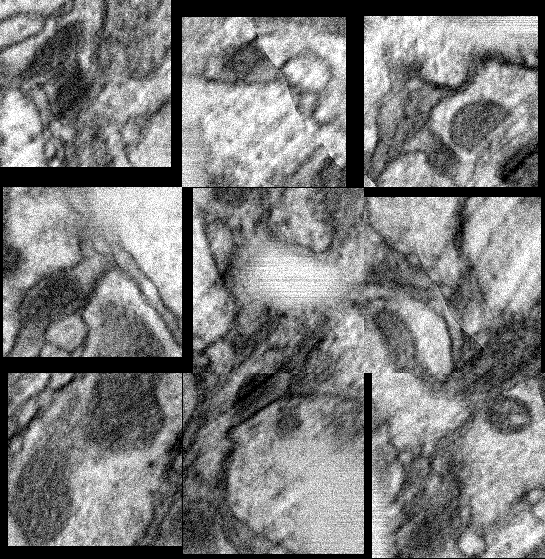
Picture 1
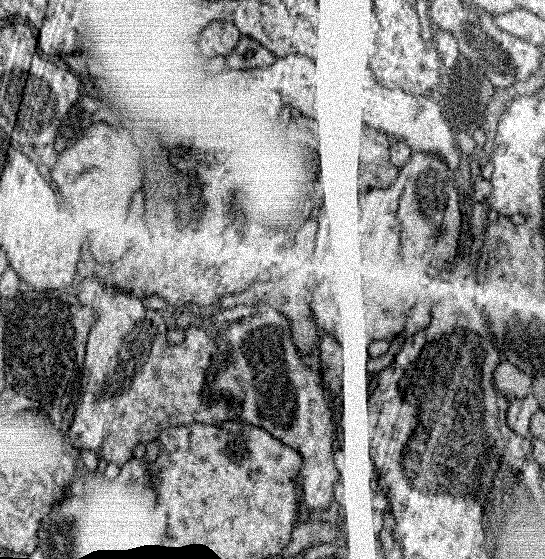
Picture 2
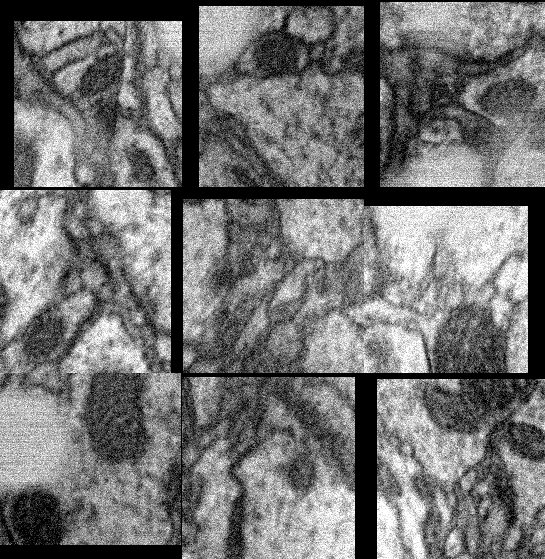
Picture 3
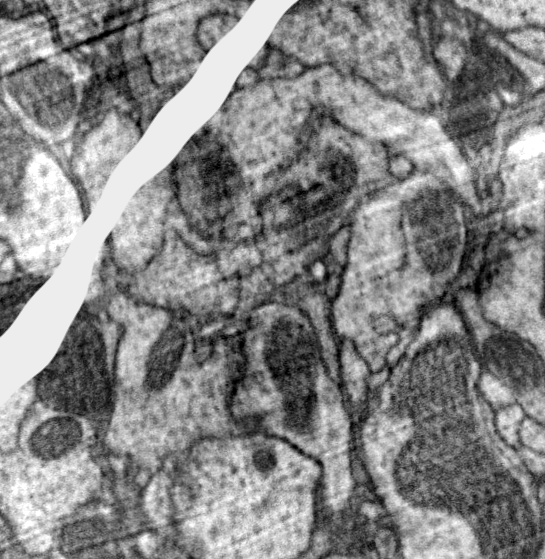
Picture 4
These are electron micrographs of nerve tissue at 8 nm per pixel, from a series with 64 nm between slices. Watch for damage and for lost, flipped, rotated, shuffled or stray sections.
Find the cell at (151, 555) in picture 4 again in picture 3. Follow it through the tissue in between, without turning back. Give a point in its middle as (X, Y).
(454, 542)

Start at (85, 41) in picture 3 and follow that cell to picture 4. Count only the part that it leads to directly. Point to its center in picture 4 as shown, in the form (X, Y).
(538, 42)

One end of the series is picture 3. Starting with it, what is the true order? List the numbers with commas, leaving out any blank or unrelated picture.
3, 1, 2, 4

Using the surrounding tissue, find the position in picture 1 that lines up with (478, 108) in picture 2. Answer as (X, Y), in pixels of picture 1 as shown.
(56, 103)

